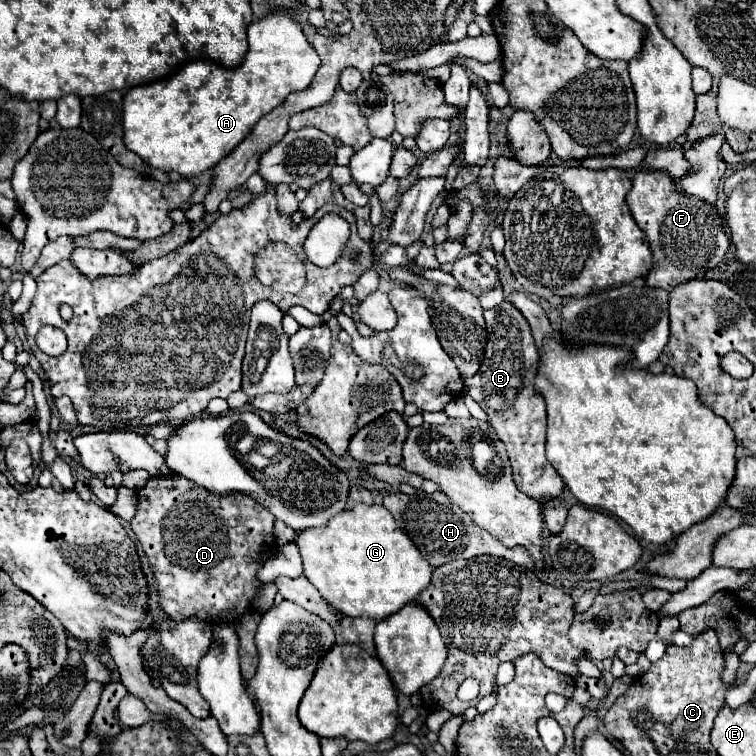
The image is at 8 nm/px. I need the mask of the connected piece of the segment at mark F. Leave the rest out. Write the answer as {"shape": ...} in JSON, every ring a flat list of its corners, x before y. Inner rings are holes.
{"shape":[[660,170,636,172,626,200,636,224,646,234,654,256,654,266,644,276,648,286,670,290,690,278,702,278,706,270,714,268,724,258,730,240,722,206,710,206,698,198,686,198,678,192,676,182]]}

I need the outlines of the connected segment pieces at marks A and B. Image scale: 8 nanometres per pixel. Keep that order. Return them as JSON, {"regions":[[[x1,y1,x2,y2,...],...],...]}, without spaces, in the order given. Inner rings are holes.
{"regions":[[[278,10,278,12,270,12,270,14,262,16,260,20,254,20,254,22,248,26,248,44,250,44,250,48,248,48,248,52,246,52,246,58,244,58,244,62,242,62,240,66,236,66,236,68,224,68,222,64,212,62,212,60,190,60,190,62,182,64,182,66,180,66,174,74,170,74,170,76,164,76,164,78,160,78,160,80,156,80,156,82,150,82,150,84,142,84,142,86,130,88,130,90,124,94,124,142,126,142,126,146,128,146,134,154,138,154,142,160,150,162,150,166,154,166,154,168,158,168,158,170,162,170,162,172,176,170,180,176,202,174,204,170,214,168,222,158,226,158,226,154,230,154,230,152,252,132,252,128,256,126,256,122,258,122,262,116,270,114,276,106,280,106,280,104,286,100,288,94,298,92,298,90,304,90,304,88,312,82,314,74,316,74,318,68,320,68,320,58,318,58,316,50,310,46,310,42,306,40,300,22,296,22,286,10,284,10,284,12,280,12,280,10]],[[502,302,496,308,484,310,484,320,488,330,486,354,478,374,464,380,464,390,484,408,490,426,504,442,518,490,530,494,538,502,548,502,550,498,558,498,562,494,564,482,560,474,550,466,544,452,546,402,534,388,540,356,530,326,522,312,510,302]]]}

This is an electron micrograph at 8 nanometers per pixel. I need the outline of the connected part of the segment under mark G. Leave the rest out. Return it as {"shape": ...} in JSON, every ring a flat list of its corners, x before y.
{"shape":[[358,504,352,510,344,510,330,518,328,526,324,528,302,530,296,536,296,544,304,560,304,576,318,588,322,598,352,618,362,616,382,620,412,602,432,578,432,566,422,558,414,542,410,542,410,538,398,530,392,514,378,504]]}

